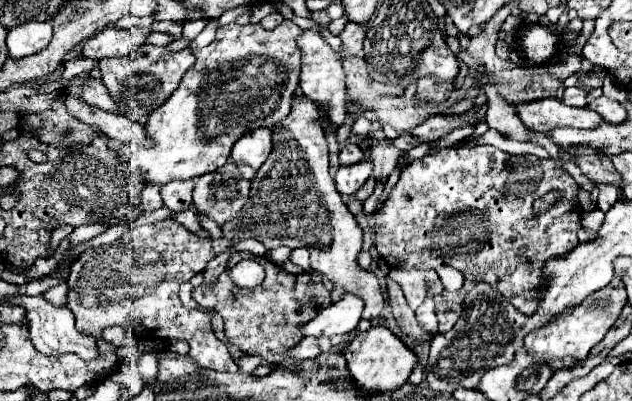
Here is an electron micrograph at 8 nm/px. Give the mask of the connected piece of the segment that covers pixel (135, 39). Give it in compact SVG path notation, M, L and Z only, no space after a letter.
M106 27L100 33L92 35L82 43L80 55L92 57L92 59L104 59L104 57L124 57L136 51L144 43L144 37L150 33L150 29L116 29Z

